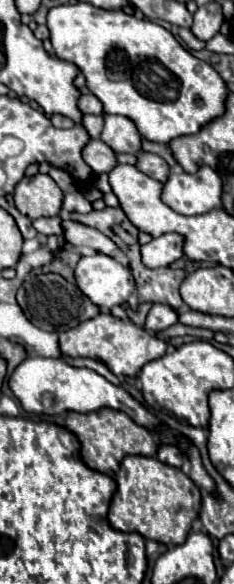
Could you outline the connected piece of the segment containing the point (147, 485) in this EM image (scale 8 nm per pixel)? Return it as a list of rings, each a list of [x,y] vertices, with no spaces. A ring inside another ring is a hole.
[[[129,455],[121,461],[115,475],[117,491],[111,499],[111,525],[119,531],[137,531],[145,539],[165,545],[179,545],[191,531],[191,523],[199,515],[199,487],[177,467],[161,463],[155,457]]]

